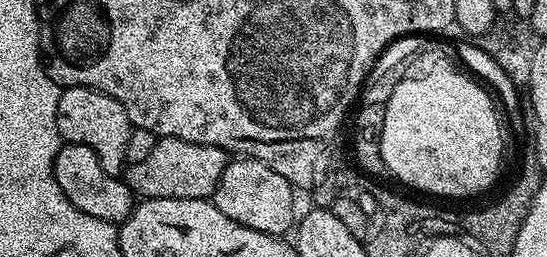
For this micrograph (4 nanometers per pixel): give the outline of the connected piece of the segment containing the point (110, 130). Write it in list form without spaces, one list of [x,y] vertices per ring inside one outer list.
[[[63,88],[57,102],[57,130],[68,144],[89,146],[101,162],[101,170],[110,176],[122,177],[128,167],[125,149],[133,125],[125,114],[121,102],[109,98],[92,88]]]

